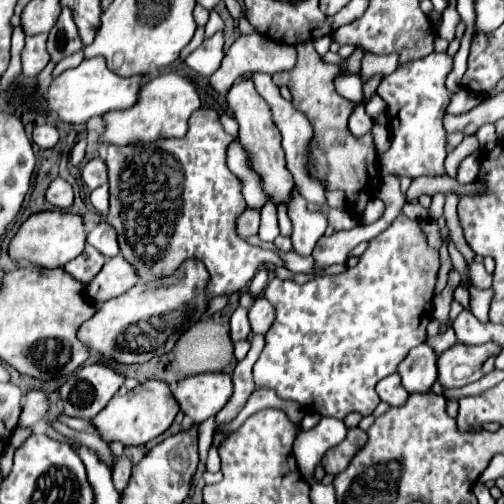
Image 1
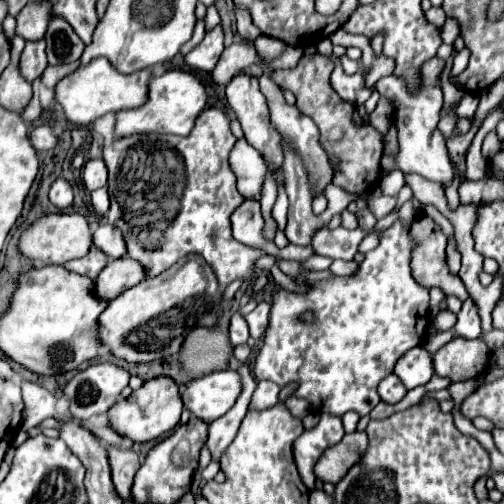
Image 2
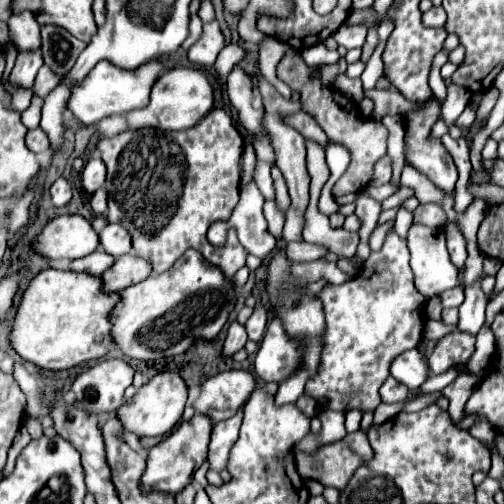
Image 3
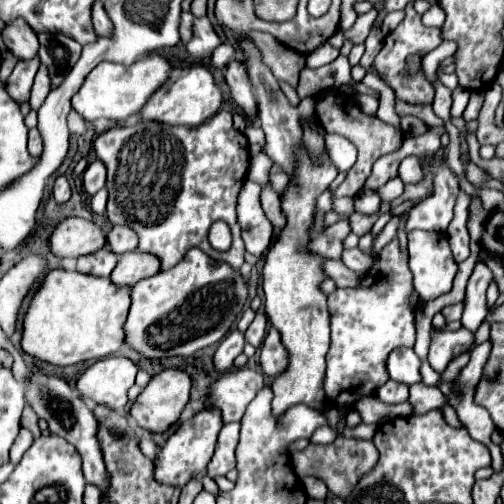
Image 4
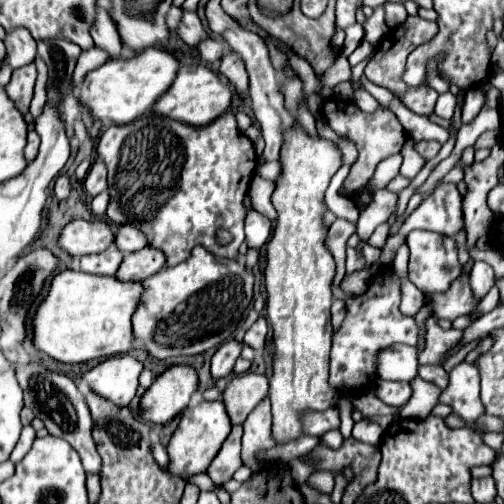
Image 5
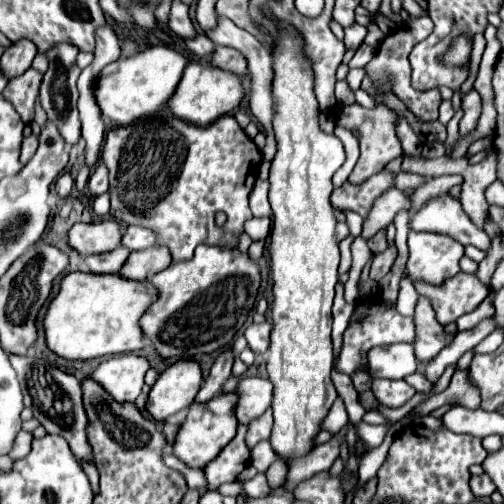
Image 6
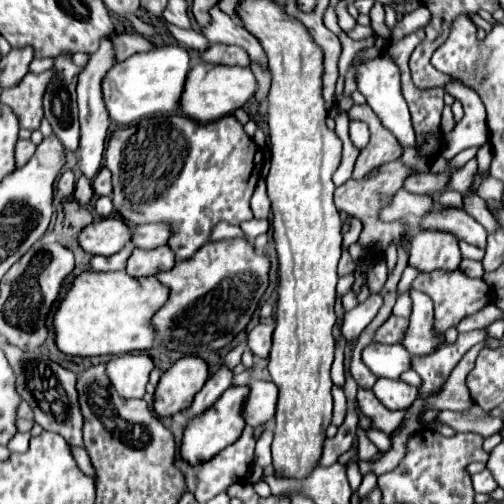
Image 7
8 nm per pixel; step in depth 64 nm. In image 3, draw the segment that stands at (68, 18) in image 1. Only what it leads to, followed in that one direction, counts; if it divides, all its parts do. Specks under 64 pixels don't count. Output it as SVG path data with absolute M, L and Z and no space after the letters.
M44 26L40 34L44 64L50 66L56 76L64 76L76 62L78 54L86 48L86 44L76 40L70 32L64 32L64 28L56 26Z

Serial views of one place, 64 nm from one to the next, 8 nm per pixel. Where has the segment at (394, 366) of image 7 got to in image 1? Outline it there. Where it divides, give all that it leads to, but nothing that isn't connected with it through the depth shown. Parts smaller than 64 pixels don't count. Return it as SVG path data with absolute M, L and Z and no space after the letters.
M420 344L408 352L408 356L400 362L398 374L402 376L402 384L410 394L430 392L430 386L436 382L436 354L428 344Z

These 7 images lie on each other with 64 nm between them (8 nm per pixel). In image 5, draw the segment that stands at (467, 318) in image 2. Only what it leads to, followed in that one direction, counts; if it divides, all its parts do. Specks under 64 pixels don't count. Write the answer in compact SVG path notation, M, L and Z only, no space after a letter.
M474 262L472 270L470 270L470 284L472 290L476 292L476 298L482 300L486 296L486 292L494 286L494 270L486 264L486 262Z

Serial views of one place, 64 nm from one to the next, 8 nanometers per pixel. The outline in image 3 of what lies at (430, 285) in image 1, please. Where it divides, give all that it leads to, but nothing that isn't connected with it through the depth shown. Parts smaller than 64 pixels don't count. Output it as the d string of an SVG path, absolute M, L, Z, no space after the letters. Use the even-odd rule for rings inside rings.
M390 232L382 250L380 252L372 252L368 256L368 260L364 262L362 270L358 272L358 276L352 282L334 286L328 284L320 294L320 300L324 302L324 314L326 314L326 340L324 340L324 352L322 352L322 364L320 370L316 374L316 378L312 378L312 382L308 382L308 396L312 396L314 400L318 400L320 406L330 408L330 410L374 410L380 404L380 396L378 396L378 388L380 384L384 384L384 380L390 376L388 368L390 362L394 360L396 354L416 348L416 344L420 342L422 336L422 308L426 304L424 296L420 296L420 292L416 292L414 280L412 280L412 270L408 264L408 248L406 248L406 240L398 238L396 232ZM272 318L254 360L256 376L266 382L280 382L298 368L300 354L298 342L288 338L278 318Z

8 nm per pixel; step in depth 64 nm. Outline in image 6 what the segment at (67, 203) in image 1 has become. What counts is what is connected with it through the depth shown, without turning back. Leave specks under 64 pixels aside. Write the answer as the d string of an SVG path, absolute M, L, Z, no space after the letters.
M66 172L66 174L62 174L62 176L58 178L58 182L56 182L56 192L58 192L60 196L68 196L68 194L72 192L72 186L74 186L74 178Z

